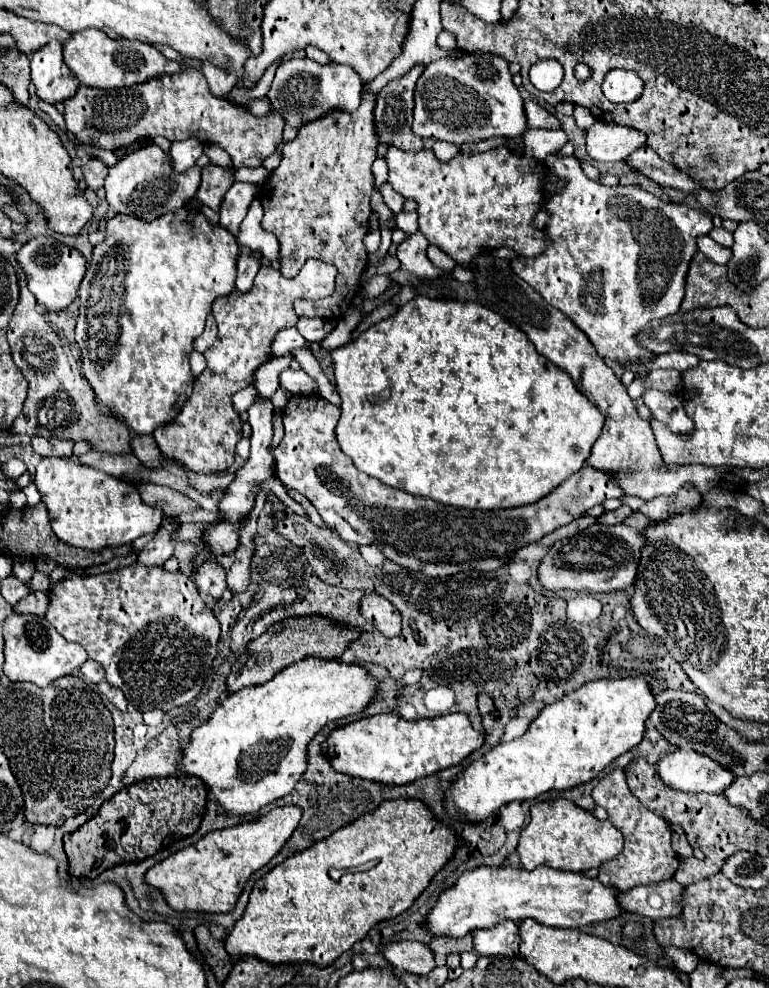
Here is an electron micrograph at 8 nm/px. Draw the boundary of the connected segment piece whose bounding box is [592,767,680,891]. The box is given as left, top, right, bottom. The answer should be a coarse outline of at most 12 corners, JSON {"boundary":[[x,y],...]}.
{"boundary":[[614,767],[592,791],[624,837],[600,865],[628,891],[674,877],[668,823],[630,793]]}

